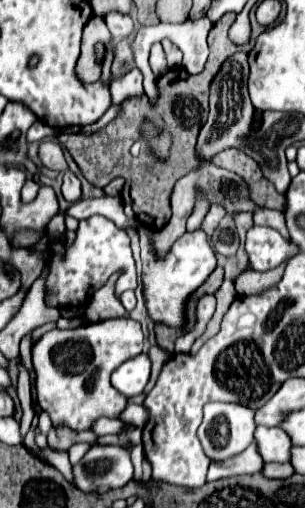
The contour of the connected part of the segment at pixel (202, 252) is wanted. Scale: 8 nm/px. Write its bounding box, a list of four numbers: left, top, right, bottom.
[138,225,216,327]

